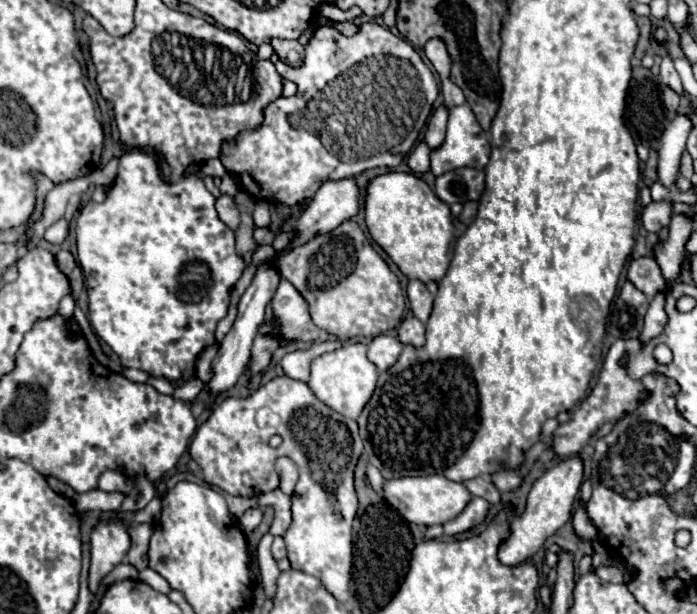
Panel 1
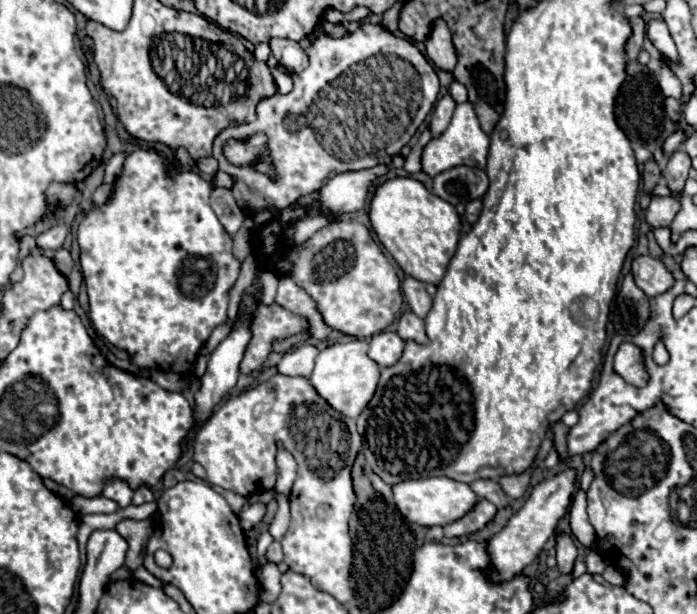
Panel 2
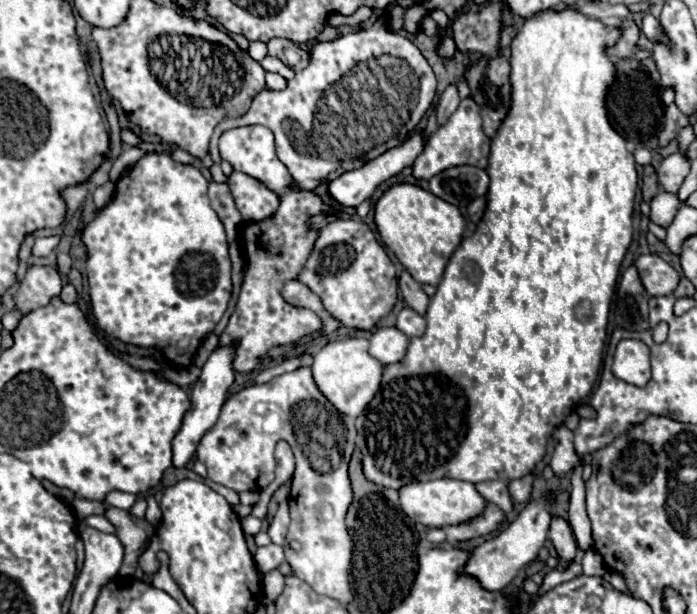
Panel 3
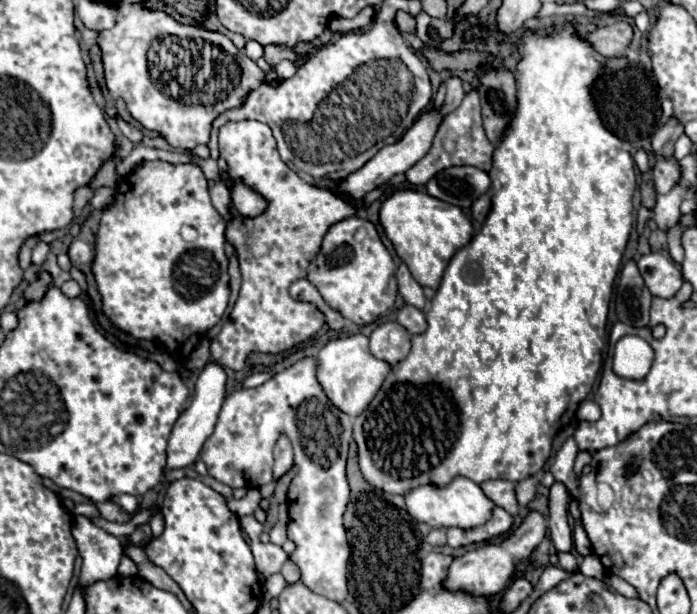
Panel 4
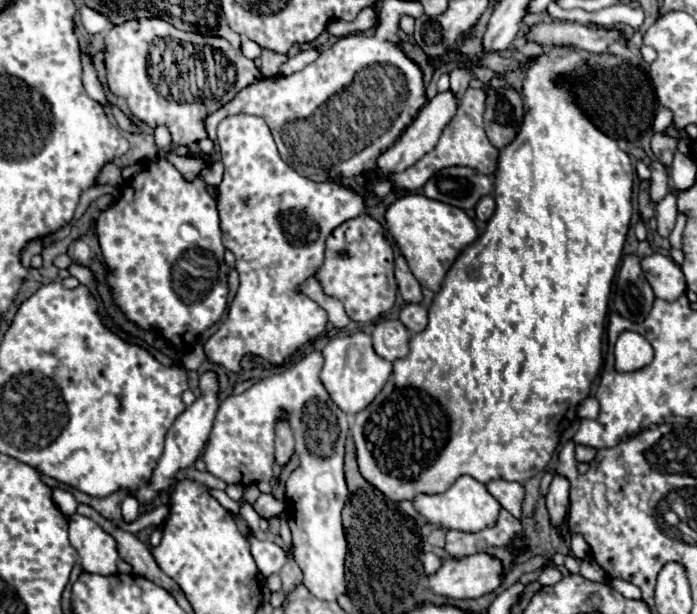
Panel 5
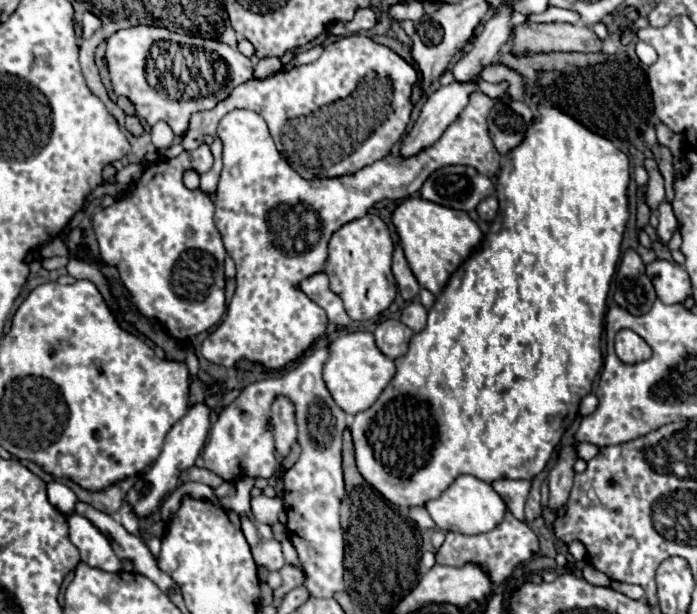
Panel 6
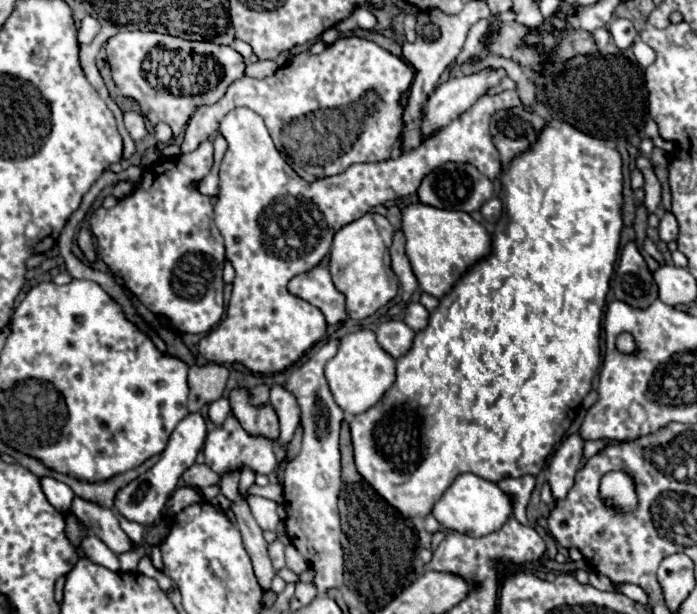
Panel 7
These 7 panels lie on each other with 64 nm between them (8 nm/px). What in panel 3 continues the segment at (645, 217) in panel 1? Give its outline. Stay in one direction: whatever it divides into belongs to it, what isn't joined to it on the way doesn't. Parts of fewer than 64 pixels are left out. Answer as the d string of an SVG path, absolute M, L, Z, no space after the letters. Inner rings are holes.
M658 192L650 202L650 220L662 228L668 228L678 212L678 206L680 206L680 200L676 194Z

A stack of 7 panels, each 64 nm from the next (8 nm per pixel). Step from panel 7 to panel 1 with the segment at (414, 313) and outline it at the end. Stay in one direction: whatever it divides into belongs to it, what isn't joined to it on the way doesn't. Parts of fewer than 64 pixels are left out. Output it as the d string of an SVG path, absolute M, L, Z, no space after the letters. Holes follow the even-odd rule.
M414 316L412 318L406 318L400 328L398 328L398 338L400 342L406 346L424 346L424 324L420 320L416 320Z

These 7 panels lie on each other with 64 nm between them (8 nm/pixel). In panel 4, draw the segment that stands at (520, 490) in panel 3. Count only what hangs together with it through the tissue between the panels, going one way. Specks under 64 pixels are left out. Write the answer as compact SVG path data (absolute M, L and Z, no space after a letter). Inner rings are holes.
M530 476L530 478L520 480L520 482L516 484L516 498L518 498L518 504L520 504L522 508L526 508L528 502L534 498L536 484L538 484L538 478L536 478L536 476Z

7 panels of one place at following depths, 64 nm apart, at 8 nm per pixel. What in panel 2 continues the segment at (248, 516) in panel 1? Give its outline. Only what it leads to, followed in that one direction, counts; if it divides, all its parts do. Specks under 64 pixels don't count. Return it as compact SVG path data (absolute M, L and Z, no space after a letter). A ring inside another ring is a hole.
M260 502L246 507L238 515L242 529L247 532L260 523L266 513L266 506Z

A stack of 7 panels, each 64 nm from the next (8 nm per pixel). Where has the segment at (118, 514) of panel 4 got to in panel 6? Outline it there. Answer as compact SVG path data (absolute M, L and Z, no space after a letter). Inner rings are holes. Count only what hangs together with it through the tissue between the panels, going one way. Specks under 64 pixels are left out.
M68 478L58 480L58 482L64 482L64 484L78 496L80 502L86 502L86 504L94 506L96 510L114 516L114 514L120 510L122 502L124 502L124 498L126 498L126 494L128 494L128 490L132 488L134 478L128 478L128 480L124 480L124 482L118 482L118 484L114 484L114 486L106 488L106 490L100 490L100 492L82 490L78 484L74 484L74 482L68 480Z

